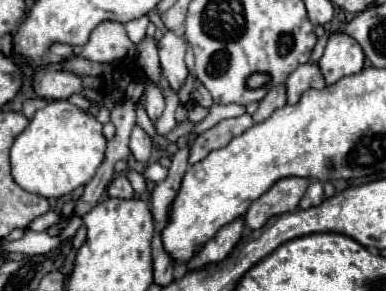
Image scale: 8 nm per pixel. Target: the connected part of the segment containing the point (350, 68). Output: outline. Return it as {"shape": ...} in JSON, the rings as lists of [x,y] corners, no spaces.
{"shape":[[[333,34],[319,60],[319,68],[321,68],[325,82],[335,84],[343,76],[361,72],[363,60],[365,60],[363,50],[353,38],[345,34]]]}

